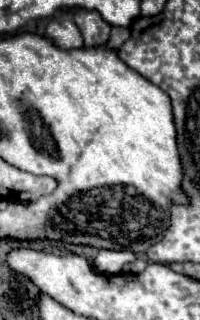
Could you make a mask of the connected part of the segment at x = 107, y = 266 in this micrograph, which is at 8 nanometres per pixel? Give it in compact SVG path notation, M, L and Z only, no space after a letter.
M100 250L98 256L92 260L92 266L102 274L120 274L122 266L128 262L134 262L136 256L128 250Z

